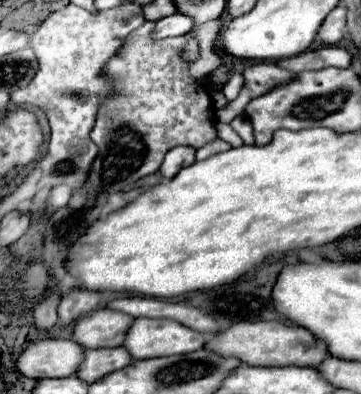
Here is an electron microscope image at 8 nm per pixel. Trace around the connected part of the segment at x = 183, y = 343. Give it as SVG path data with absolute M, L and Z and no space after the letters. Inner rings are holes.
M136 318L134 326L126 332L126 342L122 344L134 360L172 356L200 350L206 342L206 334L186 328L174 320L150 320Z

